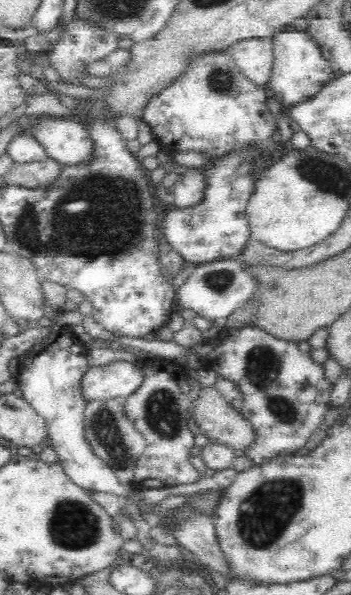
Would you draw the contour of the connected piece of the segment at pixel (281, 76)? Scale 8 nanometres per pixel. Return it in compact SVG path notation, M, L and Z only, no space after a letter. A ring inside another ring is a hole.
M285 26L273 36L272 42L274 64L267 90L283 105L285 110L313 100L321 87L335 77L317 44L305 32L287 29Z

